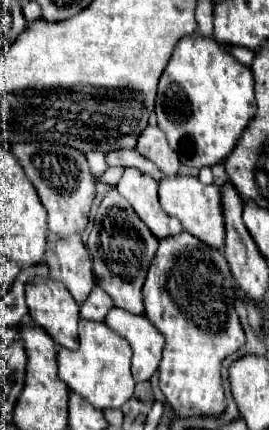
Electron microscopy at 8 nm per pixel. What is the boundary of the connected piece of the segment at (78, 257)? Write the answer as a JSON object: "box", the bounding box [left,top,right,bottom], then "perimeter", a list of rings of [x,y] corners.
{"box":[46,234,94,304],"perimeter":[[[56,234],[48,236],[46,248],[46,264],[50,270],[50,278],[64,282],[74,300],[82,304],[94,288],[92,262],[88,258],[88,250],[84,248],[78,234],[60,238]]]}

